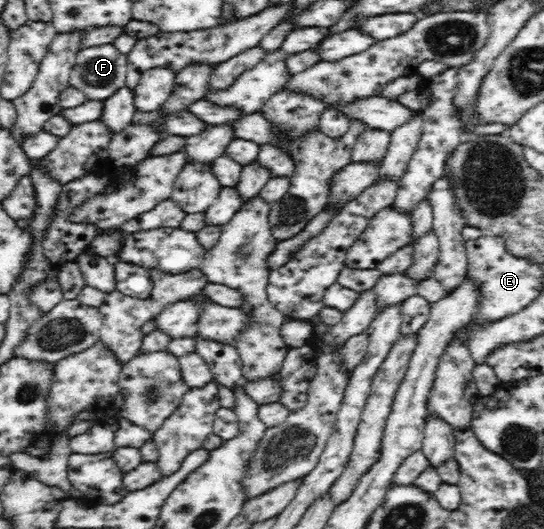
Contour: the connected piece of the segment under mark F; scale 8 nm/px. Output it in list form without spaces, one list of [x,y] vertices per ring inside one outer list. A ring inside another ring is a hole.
[[[112,43],[79,50],[70,71],[69,85],[84,93],[87,99],[103,102],[126,85],[127,62],[126,54],[119,52]]]

